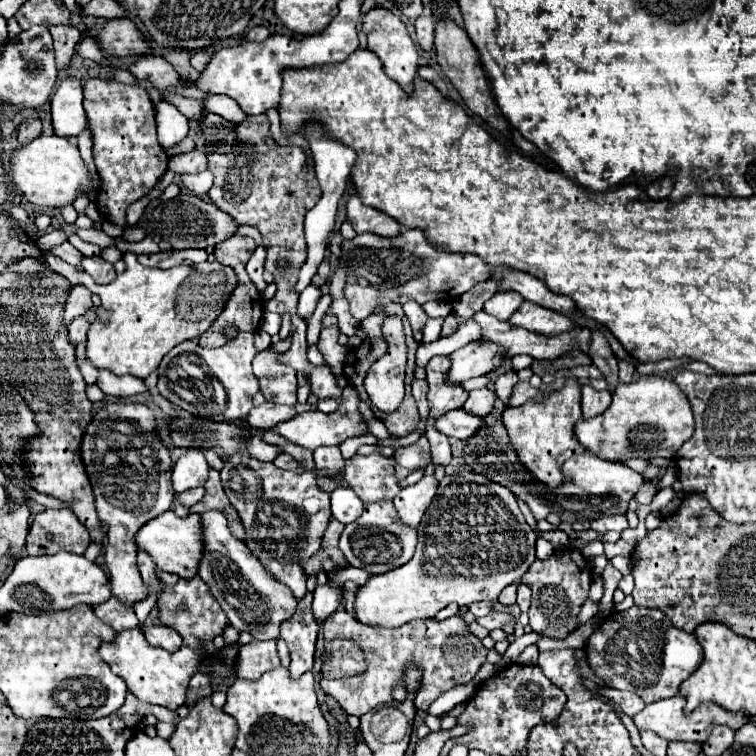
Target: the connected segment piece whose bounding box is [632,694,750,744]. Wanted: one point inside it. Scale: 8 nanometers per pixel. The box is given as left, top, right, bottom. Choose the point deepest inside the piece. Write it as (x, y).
(665, 717)

